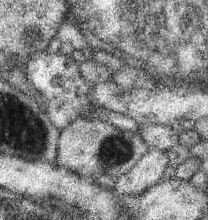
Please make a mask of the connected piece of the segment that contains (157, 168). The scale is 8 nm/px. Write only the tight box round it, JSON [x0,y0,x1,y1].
[113,147,168,195]

